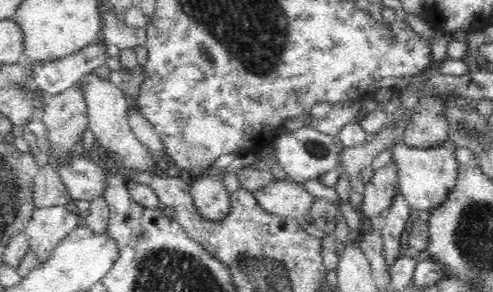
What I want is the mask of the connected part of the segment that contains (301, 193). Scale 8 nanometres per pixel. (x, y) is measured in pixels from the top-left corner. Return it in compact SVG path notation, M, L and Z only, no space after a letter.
M275 178L256 190L254 195L266 211L296 221L308 217L318 199L296 181Z

